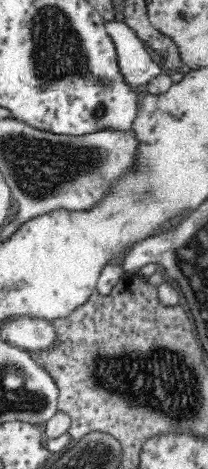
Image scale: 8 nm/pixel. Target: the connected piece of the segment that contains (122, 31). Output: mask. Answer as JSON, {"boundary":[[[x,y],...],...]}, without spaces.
{"boundary":[[[106,22],[106,30],[117,48],[119,65],[125,79],[133,86],[155,79],[166,70],[153,62],[144,48],[144,42],[126,22]]]}

